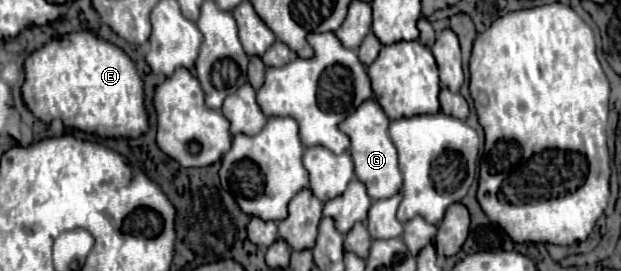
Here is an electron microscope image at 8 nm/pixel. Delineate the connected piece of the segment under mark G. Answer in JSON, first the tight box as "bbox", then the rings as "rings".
{"bbox":[339,99,403,199],"rings":[[[369,99],[361,103],[361,107],[339,125],[339,129],[351,139],[351,157],[355,163],[355,175],[359,177],[359,181],[365,183],[371,199],[389,199],[389,195],[399,193],[403,185],[403,175],[397,165],[397,149],[389,137],[389,123],[391,121],[381,111],[379,103],[375,99]]]}

